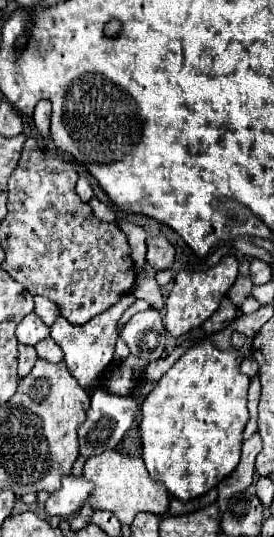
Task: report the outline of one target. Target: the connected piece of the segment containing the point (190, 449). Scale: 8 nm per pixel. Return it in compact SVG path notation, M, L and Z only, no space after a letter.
M209 341L193 345L157 381L141 405L139 433L145 467L149 477L163 483L169 495L179 501L205 495L239 463L241 433L249 421L249 377L239 369L245 355L249 355L247 349L221 351Z

